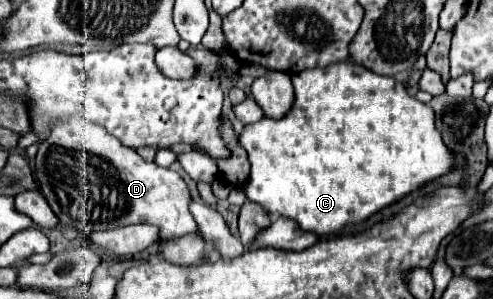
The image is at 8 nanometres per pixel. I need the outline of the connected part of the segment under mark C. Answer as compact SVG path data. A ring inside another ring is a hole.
M351 61L335 63L335 65L329 65L329 67L323 67L323 69L307 69L307 71L301 71L297 75L291 75L291 77L293 77L293 87L295 87L293 109L283 119L263 117L257 123L245 125L243 131L237 135L237 141L247 151L249 163L251 163L247 197L251 201L255 201L255 203L261 203L261 207L265 207L265 211L269 211L271 215L281 215L281 217L295 219L299 223L299 227L305 229L305 231L313 231L317 235L329 235L329 233L335 233L335 231L343 229L347 223L357 223L357 221L367 219L371 213L377 213L379 209L391 205L393 201L397 201L403 195L415 191L417 187L425 185L427 181L445 175L453 167L463 167L465 165L465 159L459 157L459 155L453 155L445 147L445 143L441 141L441 133L435 129L435 113L433 113L433 109L429 105L417 101L415 97L411 97L401 81L397 81L393 77L381 77L381 75L369 71L367 67L353 65Z

